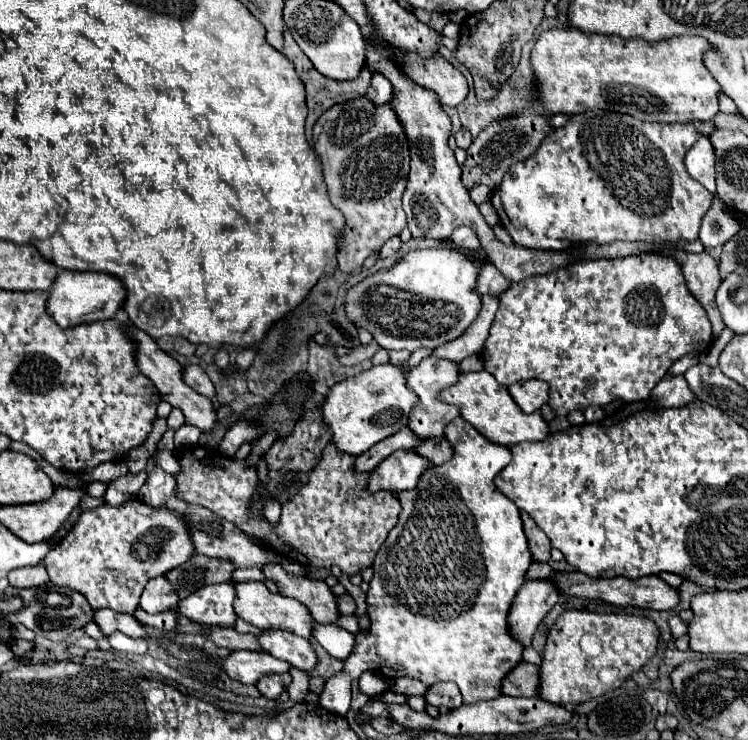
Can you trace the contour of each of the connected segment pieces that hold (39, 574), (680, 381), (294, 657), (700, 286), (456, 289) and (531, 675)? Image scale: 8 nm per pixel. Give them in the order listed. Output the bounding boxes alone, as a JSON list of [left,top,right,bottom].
[[7,564,49,588],[651,374,697,408],[259,630,319,670],[661,248,725,336],[347,250,479,350],[501,660,539,698]]

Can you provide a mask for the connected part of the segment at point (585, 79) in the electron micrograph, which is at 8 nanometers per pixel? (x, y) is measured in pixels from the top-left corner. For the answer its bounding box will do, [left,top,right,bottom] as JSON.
[531,26,719,122]

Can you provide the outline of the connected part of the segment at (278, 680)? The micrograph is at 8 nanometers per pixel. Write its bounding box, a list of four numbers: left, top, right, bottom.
[257,674,291,700]

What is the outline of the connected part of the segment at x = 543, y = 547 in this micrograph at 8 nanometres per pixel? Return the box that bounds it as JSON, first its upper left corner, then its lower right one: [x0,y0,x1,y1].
[521,512,551,562]

